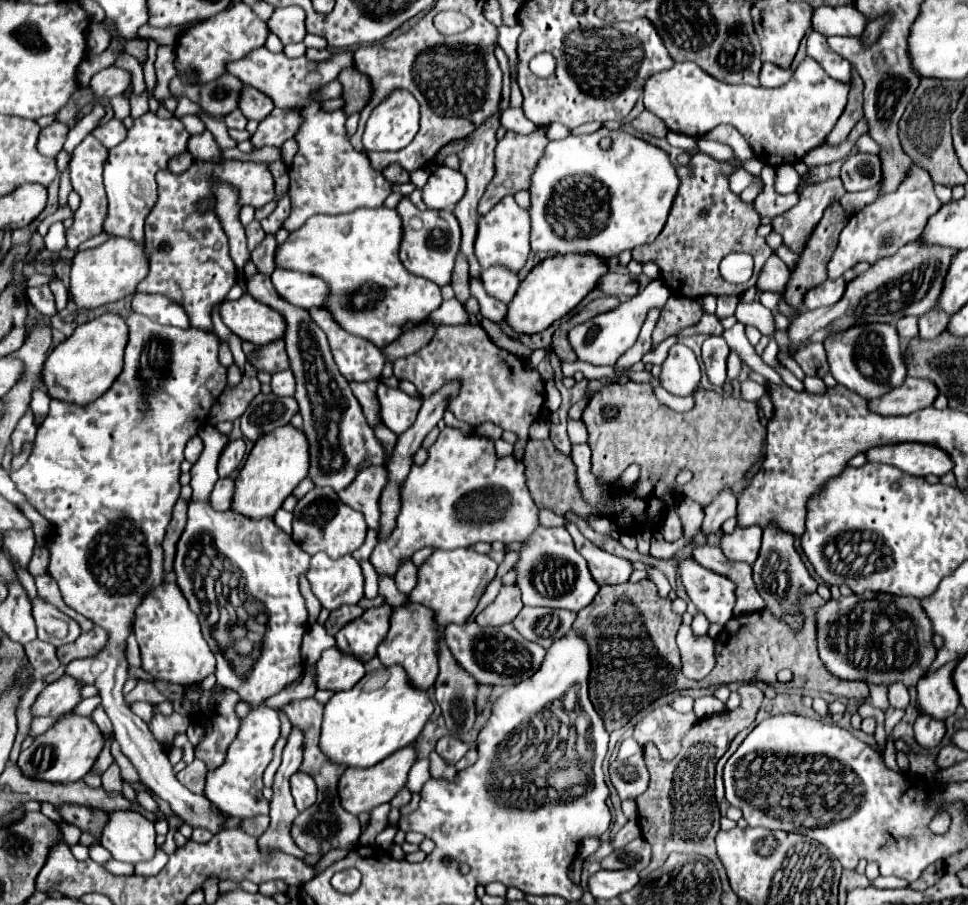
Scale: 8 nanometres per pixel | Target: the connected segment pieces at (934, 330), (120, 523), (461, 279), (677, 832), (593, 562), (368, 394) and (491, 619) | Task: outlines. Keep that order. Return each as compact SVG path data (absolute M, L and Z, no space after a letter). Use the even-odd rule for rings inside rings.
M930 310L926 312L918 324L920 324L920 338L922 340L930 340L930 338L936 338L938 334L942 334L946 330L946 324L950 320L950 314L944 314L944 312L938 312L938 310Z
M142 314L126 318L126 326L130 332L130 340L124 352L124 370L110 386L110 390L88 406L72 406L66 402L52 400L50 412L38 428L28 462L20 470L12 472L10 478L14 480L18 490L26 494L34 508L44 518L56 524L56 536L48 544L48 574L56 580L64 602L82 616L90 618L96 626L102 626L106 632L110 632L110 646L104 652L96 654L94 658L82 658L78 662L72 662L70 666L66 666L66 674L78 678L78 682L92 684L98 688L102 696L102 708L114 724L114 738L120 744L122 754L138 770L140 780L154 794L166 800L174 814L180 816L186 824L190 824L192 828L206 828L212 834L218 834L224 830L226 816L218 808L210 806L210 800L206 796L190 792L176 780L172 764L162 752L150 728L124 704L122 686L128 680L124 644L130 634L134 610L140 600L162 582L164 568L160 544L166 534L166 526L172 518L172 508L180 496L178 476L180 464L184 460L182 450L186 442L196 436L198 428L208 420L217 396L226 388L226 368L218 362L220 342L216 334L202 332L196 328L180 330L162 326ZM152 352L158 354L160 380L156 380L156 366L142 368L142 360L152 356Z
M458 252L458 262L454 266L454 272L452 272L452 288L456 292L456 298L464 304L468 298L470 298L470 290L468 290L468 262L466 262L466 256L462 252Z
M742 682L738 694L742 696L742 704L736 710L724 710L720 714L700 718L686 732L682 738L682 748L672 760L664 760L654 744L644 744L644 762L650 772L650 784L636 802L642 836L652 846L652 862L646 870L640 872L642 878L660 868L670 852L694 852L706 856L718 870L722 870L714 848L714 838L720 830L720 810L714 798L714 768L720 756L728 750L734 736L754 722L756 712L764 700L762 690L754 682Z
M566 520L564 526L570 532L570 536L574 538L576 550L586 558L588 568L590 568L590 572L598 584L622 584L630 578L630 574L634 572L630 560L614 556L614 554L598 548L588 538L584 538L580 534L580 530L576 528L576 524L572 524L570 520Z
M372 380L372 382L362 382L362 384L350 382L350 388L352 388L354 396L358 398L358 402L362 404L364 416L366 416L366 420L370 422L372 428L380 422L380 418L378 418L378 400L376 400L376 384L378 384L376 380Z
M502 586L500 594L494 598L492 604L488 604L478 616L476 622L480 626L502 626L512 622L518 612L522 610L522 600L520 600L520 590L516 586Z

